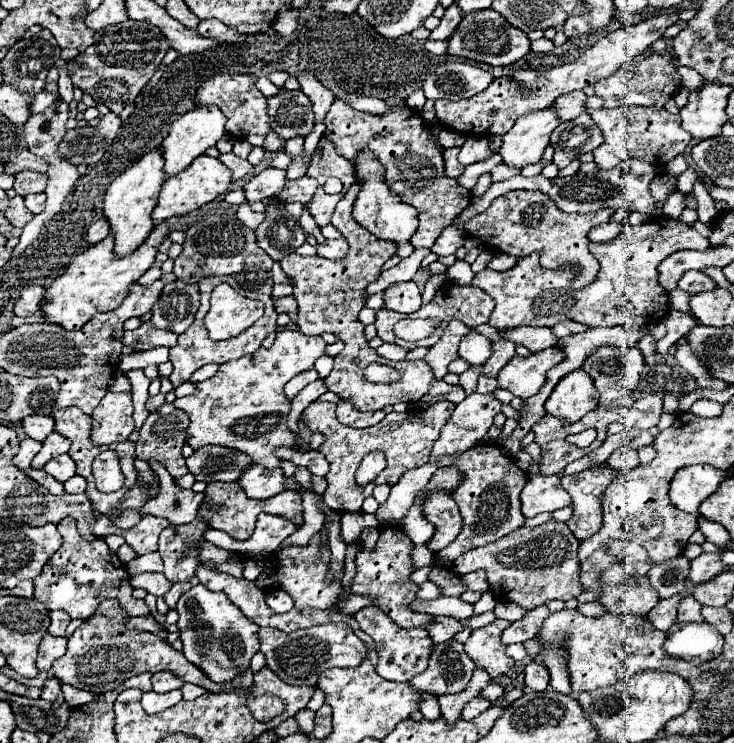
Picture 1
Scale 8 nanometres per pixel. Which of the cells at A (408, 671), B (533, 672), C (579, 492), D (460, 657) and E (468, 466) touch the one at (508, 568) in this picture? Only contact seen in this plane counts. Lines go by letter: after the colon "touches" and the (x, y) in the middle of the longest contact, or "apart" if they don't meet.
A: apart
B: apart
C: touches (572, 532)
D: apart
E: touches (486, 544)

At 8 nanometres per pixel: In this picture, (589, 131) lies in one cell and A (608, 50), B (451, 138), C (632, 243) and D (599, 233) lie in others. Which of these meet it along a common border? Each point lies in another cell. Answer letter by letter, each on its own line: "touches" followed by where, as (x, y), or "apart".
A: apart
B: apart
C: apart
D: apart

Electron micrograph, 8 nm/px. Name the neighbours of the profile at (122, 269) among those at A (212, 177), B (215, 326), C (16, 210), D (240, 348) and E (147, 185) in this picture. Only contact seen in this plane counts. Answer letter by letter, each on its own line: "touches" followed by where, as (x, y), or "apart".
A: touches (168, 218)
B: apart
C: apart
D: apart
E: touches (134, 249)

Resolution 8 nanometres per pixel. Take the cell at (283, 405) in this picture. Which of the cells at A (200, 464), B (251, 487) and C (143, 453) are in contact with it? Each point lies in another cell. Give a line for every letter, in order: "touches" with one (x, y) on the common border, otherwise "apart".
A: touches (229, 447)
B: touches (265, 466)
C: touches (188, 418)

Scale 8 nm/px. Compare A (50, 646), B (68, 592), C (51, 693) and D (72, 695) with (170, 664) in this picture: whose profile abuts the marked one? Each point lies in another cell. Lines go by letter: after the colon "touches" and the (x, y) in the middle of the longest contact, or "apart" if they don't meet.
A: touches (59, 656)
B: touches (107, 598)
C: touches (56, 677)
D: touches (79, 688)

